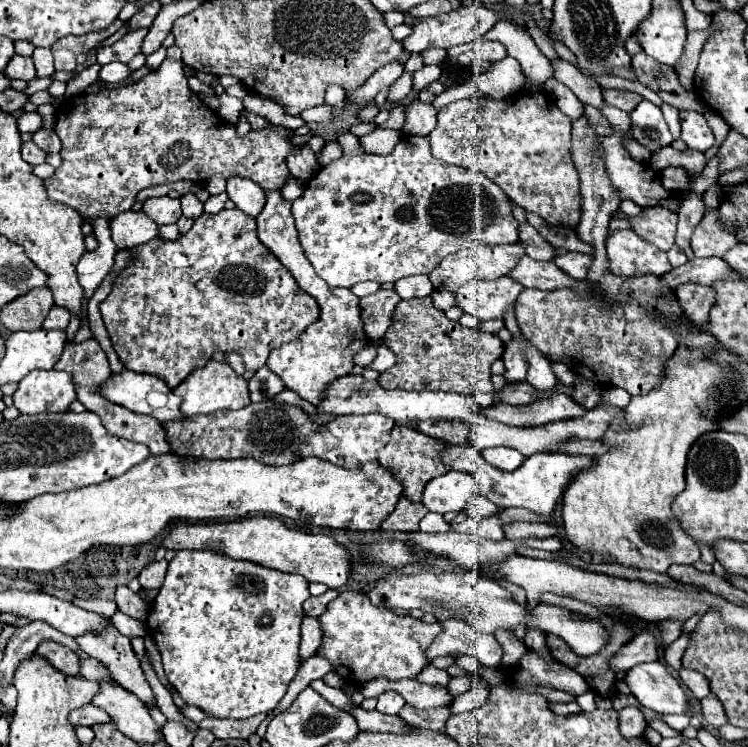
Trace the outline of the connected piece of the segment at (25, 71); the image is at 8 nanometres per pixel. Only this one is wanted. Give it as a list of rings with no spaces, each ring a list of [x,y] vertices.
[[[14,55],[8,63],[8,67],[4,69],[4,75],[8,75],[10,79],[24,79],[24,81],[36,79],[36,69],[34,69],[32,57]]]

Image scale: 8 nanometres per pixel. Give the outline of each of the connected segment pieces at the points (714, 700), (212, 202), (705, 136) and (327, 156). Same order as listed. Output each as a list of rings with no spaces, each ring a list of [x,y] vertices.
[[[712,692],[700,702],[702,714],[711,728],[717,729],[728,722],[722,703]]]
[[[220,193],[220,195],[210,195],[210,199],[204,203],[204,211],[206,213],[218,213],[224,203],[228,201],[228,195],[226,193]]]
[[[680,111],[680,125],[682,125],[682,139],[690,149],[706,151],[714,147],[714,133],[704,115],[696,111]]]
[[[328,141],[322,149],[322,155],[320,155],[320,165],[326,165],[330,161],[336,161],[342,157],[342,149],[340,149],[340,143],[338,141]]]

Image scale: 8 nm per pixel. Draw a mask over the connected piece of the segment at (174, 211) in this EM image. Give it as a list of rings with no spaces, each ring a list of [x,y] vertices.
[[[152,197],[146,199],[142,205],[142,211],[158,225],[168,225],[168,223],[176,223],[182,215],[180,211],[180,199],[172,199],[172,197]]]

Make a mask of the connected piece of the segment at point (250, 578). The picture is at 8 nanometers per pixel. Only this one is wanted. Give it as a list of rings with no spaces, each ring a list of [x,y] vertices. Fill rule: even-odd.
[[[178,551],[148,613],[148,631],[156,641],[164,673],[184,703],[202,709],[212,719],[244,719],[256,713],[270,713],[284,697],[288,683],[298,669],[302,603],[310,597],[308,581],[302,575],[274,571],[270,567],[230,559],[208,551]]]

